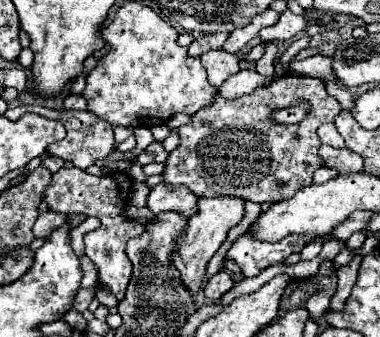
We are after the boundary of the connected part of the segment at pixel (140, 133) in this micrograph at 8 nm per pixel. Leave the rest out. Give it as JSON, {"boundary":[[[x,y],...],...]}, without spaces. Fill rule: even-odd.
{"boundary":[[[137,127],[135,131],[133,131],[133,135],[135,135],[135,139],[137,139],[137,145],[135,145],[135,149],[133,149],[133,153],[137,155],[137,153],[141,153],[149,143],[153,143],[155,139],[153,139],[153,135],[151,135],[151,131],[147,129],[147,127]]]}

